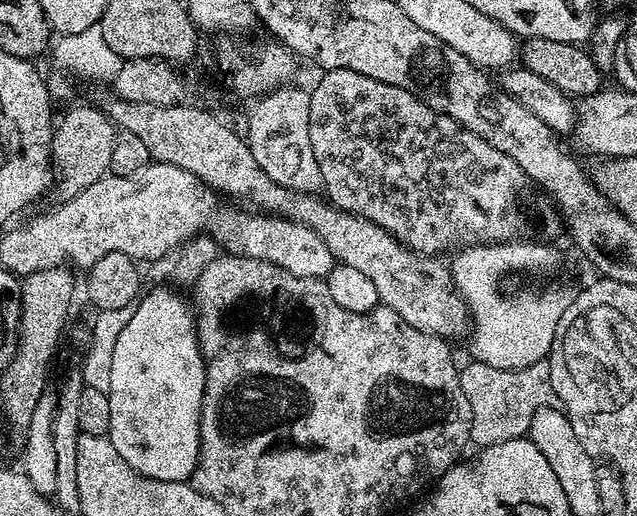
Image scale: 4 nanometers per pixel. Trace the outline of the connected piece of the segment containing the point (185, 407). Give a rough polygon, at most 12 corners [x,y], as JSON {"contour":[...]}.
{"contour":[[151,286],[112,354],[116,453],[145,479],[198,464],[206,360]]}

